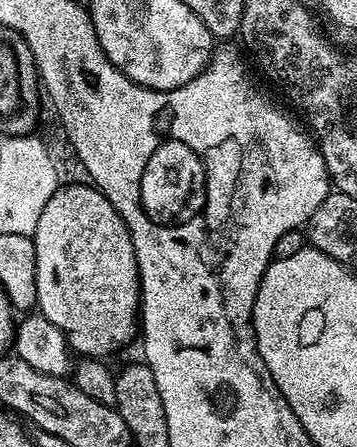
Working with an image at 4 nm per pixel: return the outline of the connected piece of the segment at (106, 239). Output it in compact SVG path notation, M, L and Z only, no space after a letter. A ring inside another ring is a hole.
M88 182L83 183L61 183L57 187L56 193L50 198L50 202L46 202L46 210L40 212L36 234L32 237L38 254L38 302L36 303L36 308L39 315L44 316L50 322L54 322L54 326L58 326L58 330L64 332L65 338L68 339L68 347L72 349L73 353L79 354L84 358L108 358L111 352L116 352L119 348L126 347L131 342L132 335L135 332L137 335L138 317L140 315L140 271L136 265L134 242L130 238L130 230L126 226L126 222L122 222L118 210L114 210L112 203L95 186Z

